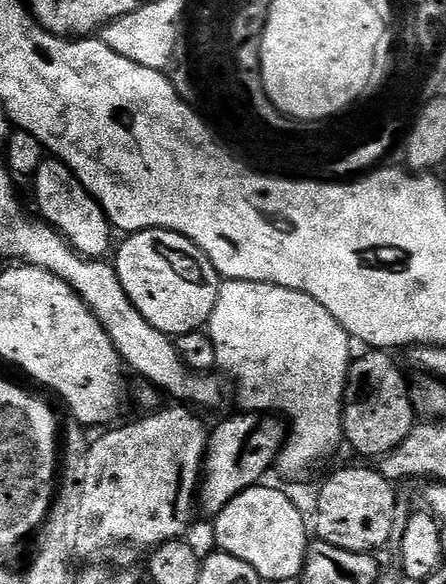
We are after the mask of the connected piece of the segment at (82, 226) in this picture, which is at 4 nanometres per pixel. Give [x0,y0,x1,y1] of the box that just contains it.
[34,157,114,259]

